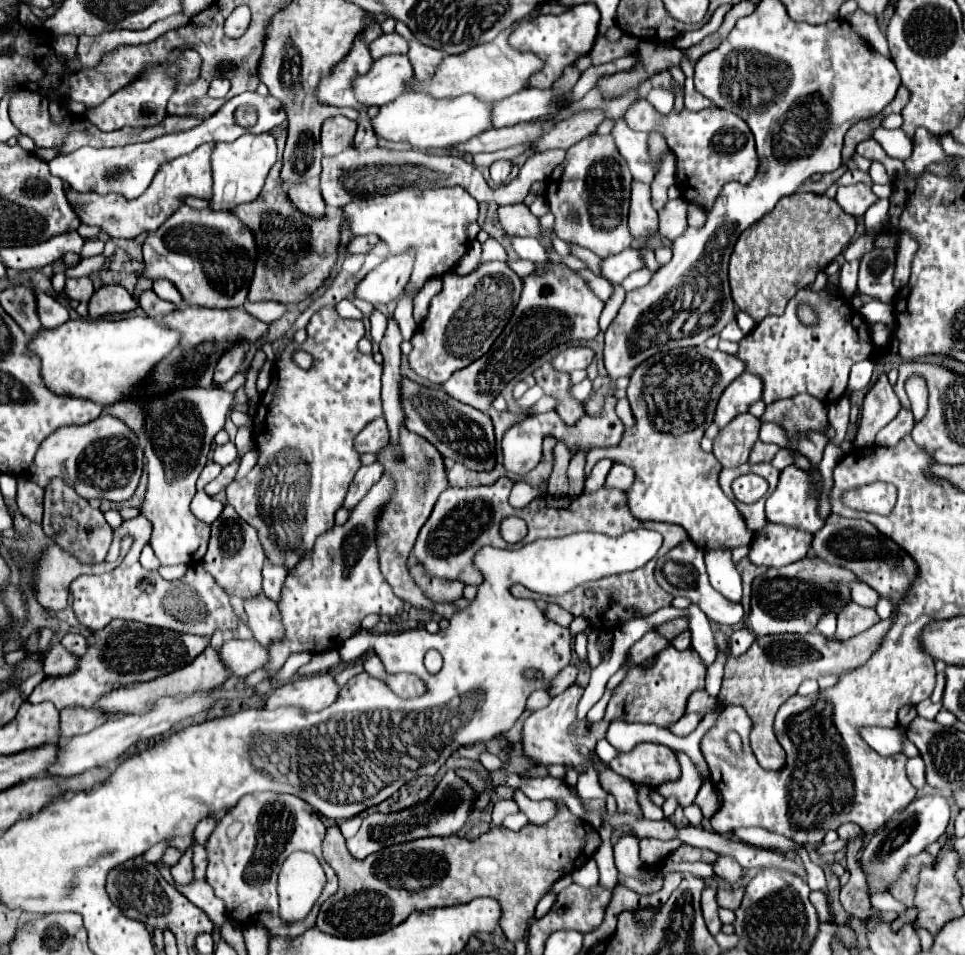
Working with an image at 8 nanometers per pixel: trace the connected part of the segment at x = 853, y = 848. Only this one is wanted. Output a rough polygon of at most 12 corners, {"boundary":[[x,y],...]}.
{"boundary":[[861,839],[847,845],[849,883],[841,903],[855,919],[869,917],[867,882],[857,863]]}

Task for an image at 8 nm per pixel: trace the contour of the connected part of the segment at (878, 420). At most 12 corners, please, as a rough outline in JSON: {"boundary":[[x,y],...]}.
{"boundary":[[879,375],[861,405],[855,447],[875,445],[875,435],[897,417],[901,403]]}

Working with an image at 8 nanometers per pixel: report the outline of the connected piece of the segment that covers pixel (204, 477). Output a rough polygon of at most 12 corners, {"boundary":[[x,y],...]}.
{"boundary":[[207,463],[197,479],[197,489],[203,489],[221,473],[217,463]]}

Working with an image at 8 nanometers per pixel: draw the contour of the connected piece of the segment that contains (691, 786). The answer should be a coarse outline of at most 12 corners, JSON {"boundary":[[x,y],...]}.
{"boundary":[[677,753],[681,779],[657,791],[675,797],[681,807],[693,803],[701,787],[695,765],[685,753]]}

